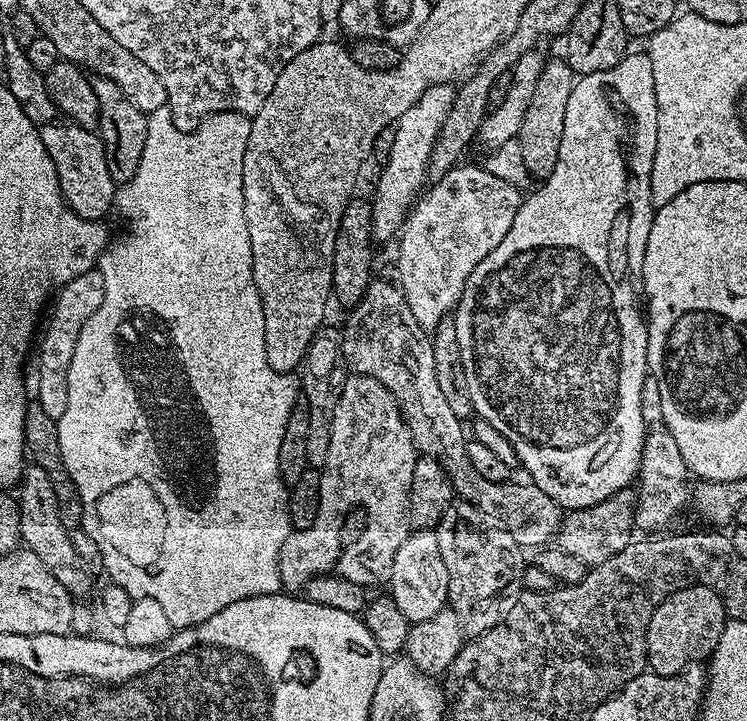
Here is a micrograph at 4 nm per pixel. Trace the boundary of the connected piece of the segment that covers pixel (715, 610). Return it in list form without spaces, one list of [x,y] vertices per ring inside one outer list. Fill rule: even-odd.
[[[692,584],[670,594],[670,598],[650,614],[643,651],[648,657],[648,668],[660,676],[673,676],[691,664],[703,665],[718,646],[718,638],[722,638],[722,630],[728,621],[722,598],[706,586]]]

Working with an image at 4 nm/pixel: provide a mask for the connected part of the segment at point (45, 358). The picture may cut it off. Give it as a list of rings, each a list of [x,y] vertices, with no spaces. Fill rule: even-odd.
[[[93,270],[86,274],[78,274],[78,278],[70,278],[54,296],[51,305],[52,318],[48,322],[48,329],[44,337],[39,337],[40,353],[36,356],[36,396],[35,403],[50,414],[50,418],[60,420],[66,410],[66,402],[70,399],[70,386],[68,375],[70,374],[70,362],[74,359],[74,346],[78,346],[78,334],[98,306],[102,306],[102,294],[106,294],[106,282],[102,282],[102,274],[99,270]],[[56,300],[56,305],[55,304]]]

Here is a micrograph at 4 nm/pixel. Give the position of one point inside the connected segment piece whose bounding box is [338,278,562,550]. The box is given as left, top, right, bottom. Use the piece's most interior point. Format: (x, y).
(382, 317)

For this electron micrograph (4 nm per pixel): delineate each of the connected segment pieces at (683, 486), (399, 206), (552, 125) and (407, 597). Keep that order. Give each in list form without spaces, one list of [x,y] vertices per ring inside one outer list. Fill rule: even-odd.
[[[665,428],[662,435],[655,436],[650,431],[644,434],[644,457],[640,463],[640,474],[634,484],[636,498],[636,523],[644,534],[656,534],[664,528],[680,512],[680,507],[690,500],[690,473],[682,458],[682,450],[678,450],[678,442],[674,442],[674,434]]]
[[[439,84],[430,86],[406,114],[396,121],[394,131],[392,132],[392,145],[386,154],[388,160],[384,164],[384,169],[380,172],[380,177],[376,180],[376,193],[370,196],[372,201],[372,238],[373,241],[388,240],[397,235],[404,227],[404,221],[407,219],[414,201],[421,193],[420,187],[426,184],[428,180],[428,164],[432,161],[432,152],[436,149],[436,139],[442,130],[442,122],[446,122],[446,114],[450,114],[450,106],[456,97],[456,88],[452,84]]]
[[[549,59],[542,70],[542,78],[538,78],[538,87],[530,98],[526,118],[522,118],[522,130],[518,137],[522,146],[522,160],[526,162],[529,177],[536,182],[543,182],[558,162],[558,146],[562,146],[562,126],[566,126],[566,102],[570,91],[568,76],[570,77],[570,69],[567,59]]]
[[[416,530],[409,534],[406,542],[402,542],[398,554],[394,554],[390,595],[394,598],[394,602],[398,602],[398,610],[402,610],[402,614],[406,614],[409,625],[426,622],[426,618],[434,618],[434,614],[438,614],[446,607],[448,575],[446,574],[446,562],[442,562],[442,550],[438,550],[438,538],[435,531]]]

